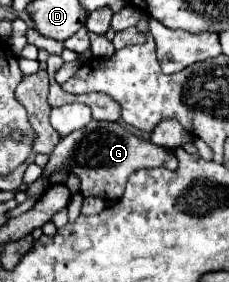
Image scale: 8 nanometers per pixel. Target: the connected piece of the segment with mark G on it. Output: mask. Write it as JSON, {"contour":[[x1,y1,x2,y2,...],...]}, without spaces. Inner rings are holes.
{"contour":[[90,121,88,127,72,131,70,135,58,141,54,151,50,153,50,161,44,167,44,177,50,179,52,173,68,171,80,177,80,191,84,197,92,195,92,197,104,197,106,201,116,201,122,197,128,175,142,167,176,169,178,161,174,153,168,153,164,147,158,147,152,141,132,135,120,123]]}

